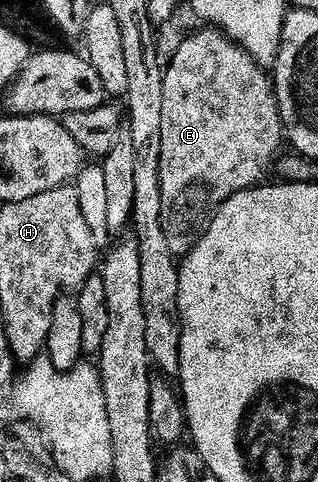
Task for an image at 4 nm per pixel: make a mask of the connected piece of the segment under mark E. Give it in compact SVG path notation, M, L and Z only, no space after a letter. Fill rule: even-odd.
M204 27L201 33L188 37L176 49L172 62L167 62L164 71L164 86L162 87L162 167L160 178L162 179L162 227L166 231L166 243L170 245L170 251L177 259L183 258L196 246L201 233L208 227L215 212L220 206L226 204L231 197L238 195L247 189L255 189L265 180L268 172L273 172L278 158L286 145L284 124L280 118L280 108L276 102L276 91L269 74L261 69L258 62L248 54L242 46L237 45L225 33L215 27Z

